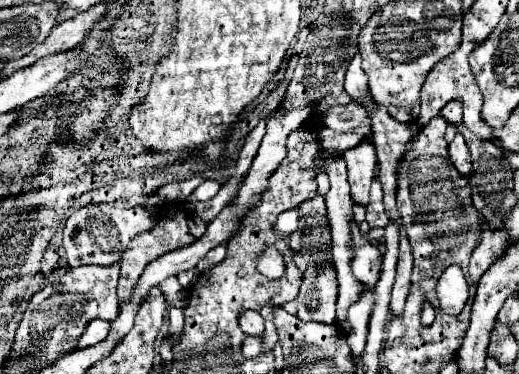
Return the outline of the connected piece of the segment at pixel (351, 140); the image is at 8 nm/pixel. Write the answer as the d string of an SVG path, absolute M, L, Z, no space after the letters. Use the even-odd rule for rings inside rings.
M363 125L345 133L318 126L312 129L316 129L316 137L314 138L318 138L318 145L322 149L338 149L340 153L354 147L358 143L358 139L367 137L367 139L372 140L372 130L369 125Z

